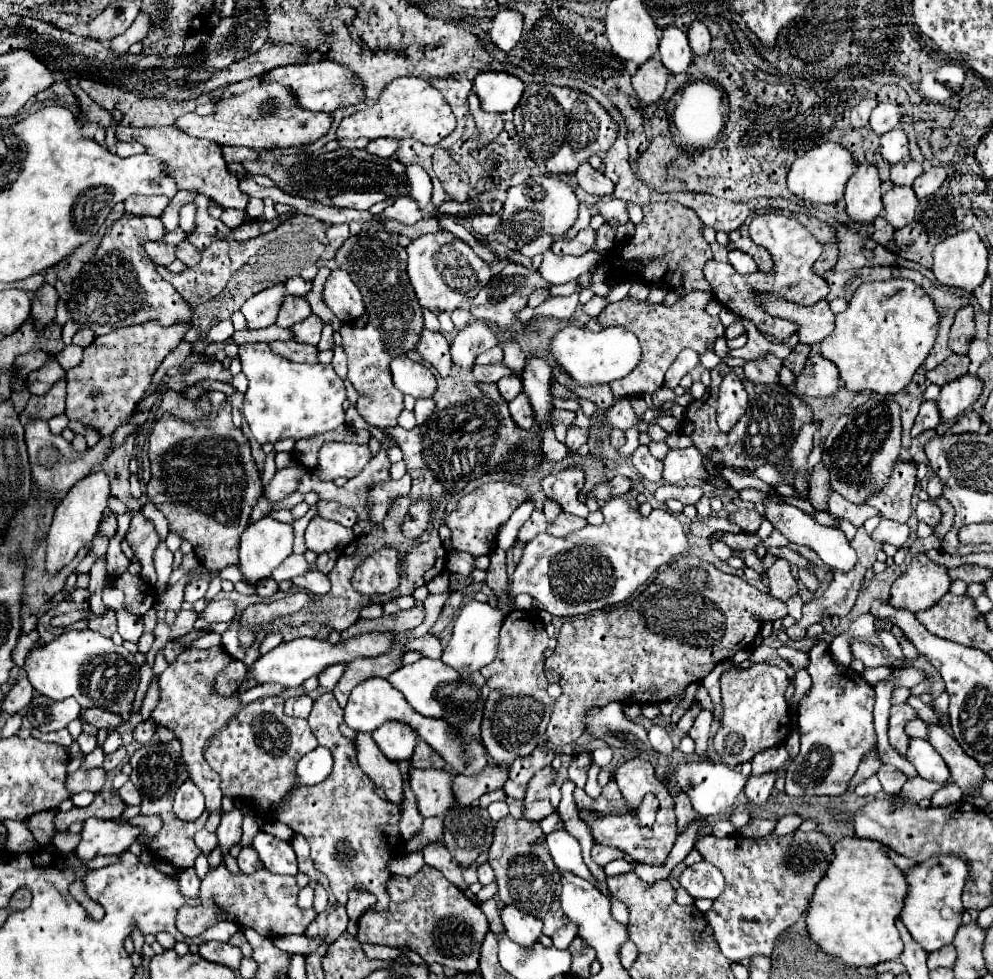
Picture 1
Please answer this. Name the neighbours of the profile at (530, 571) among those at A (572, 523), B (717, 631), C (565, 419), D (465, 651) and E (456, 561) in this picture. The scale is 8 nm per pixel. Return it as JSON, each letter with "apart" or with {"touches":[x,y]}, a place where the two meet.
{"A":{"touches":[567,534]},"B":{"touches":[606,607]},"C":"apart","D":{"touches":[501,611]},"E":"apart"}

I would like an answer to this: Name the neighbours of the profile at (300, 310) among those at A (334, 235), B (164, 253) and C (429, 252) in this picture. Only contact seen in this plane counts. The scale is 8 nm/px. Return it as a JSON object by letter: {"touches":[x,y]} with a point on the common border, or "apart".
{"A":"apart","B":"apart","C":"apart"}

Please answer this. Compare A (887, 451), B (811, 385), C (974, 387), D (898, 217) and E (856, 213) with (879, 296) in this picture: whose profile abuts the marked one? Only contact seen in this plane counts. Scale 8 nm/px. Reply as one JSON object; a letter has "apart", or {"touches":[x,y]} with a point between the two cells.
{"A":{"touches":[881,395]},"B":{"touches":[830,362]},"C":"apart","D":"apart","E":"apart"}

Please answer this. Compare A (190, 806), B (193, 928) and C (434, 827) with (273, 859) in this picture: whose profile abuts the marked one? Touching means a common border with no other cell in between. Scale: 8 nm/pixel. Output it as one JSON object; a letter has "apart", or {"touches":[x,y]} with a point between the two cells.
{"A":"apart","B":{"touches":[278,873]},"C":"apart"}

